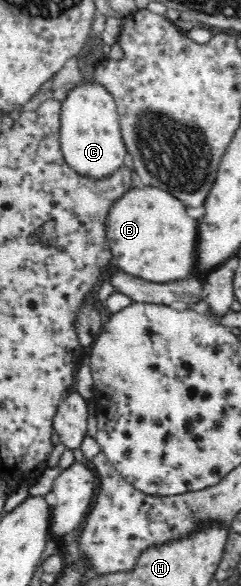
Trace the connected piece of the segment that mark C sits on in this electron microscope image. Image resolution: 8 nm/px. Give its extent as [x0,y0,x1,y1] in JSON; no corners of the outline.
[60,80,128,180]

